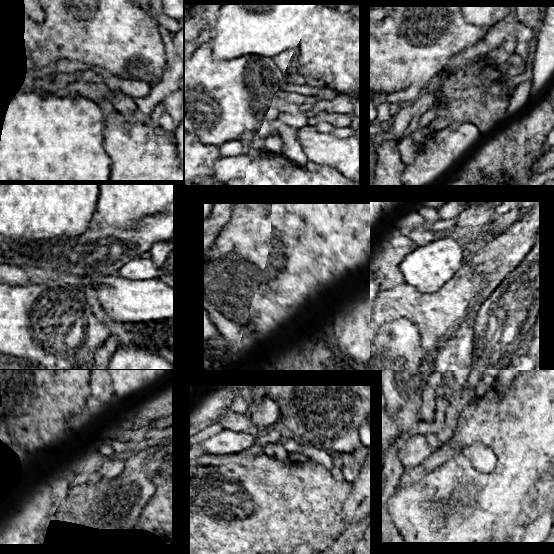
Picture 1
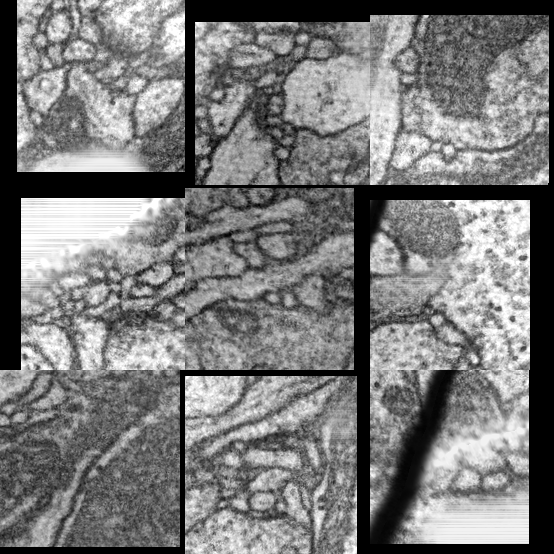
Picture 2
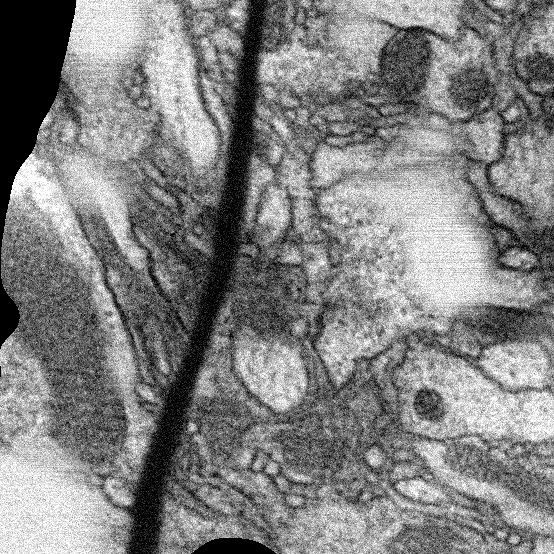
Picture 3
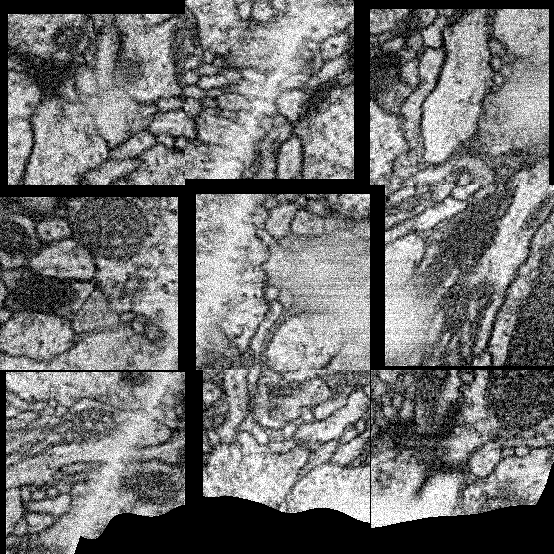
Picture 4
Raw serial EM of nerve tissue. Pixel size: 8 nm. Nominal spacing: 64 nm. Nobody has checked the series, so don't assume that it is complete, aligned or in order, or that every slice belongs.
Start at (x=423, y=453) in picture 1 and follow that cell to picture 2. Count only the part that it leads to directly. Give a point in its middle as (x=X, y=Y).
(x=261, y=501)

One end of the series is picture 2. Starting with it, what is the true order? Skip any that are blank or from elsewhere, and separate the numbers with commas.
2, 4, 3, 1

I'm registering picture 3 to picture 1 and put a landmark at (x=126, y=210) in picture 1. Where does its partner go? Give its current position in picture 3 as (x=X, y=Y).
(x=540, y=200)

